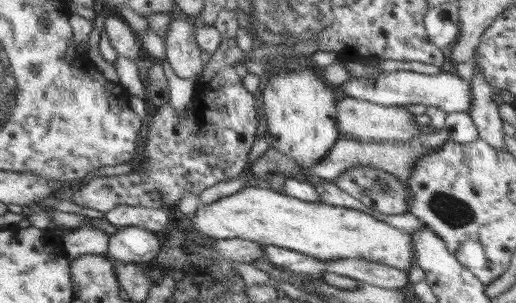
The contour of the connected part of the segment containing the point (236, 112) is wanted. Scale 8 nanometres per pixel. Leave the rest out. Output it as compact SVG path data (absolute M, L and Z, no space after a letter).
M225 65L215 72L210 82L195 85L194 98L191 106L186 108L186 114L179 116L169 104L162 104L151 110L148 115L149 130L145 136L143 147L146 161L143 161L139 172L130 172L118 176L93 176L88 183L81 185L73 181L68 185L69 196L75 204L93 208L106 213L117 205L141 205L153 209L165 209L175 212L181 197L186 192L199 196L203 189L225 182L229 178L239 178L247 163L247 154L257 135L257 110L255 110L256 95L249 93L243 86L242 78L235 73L234 65Z

